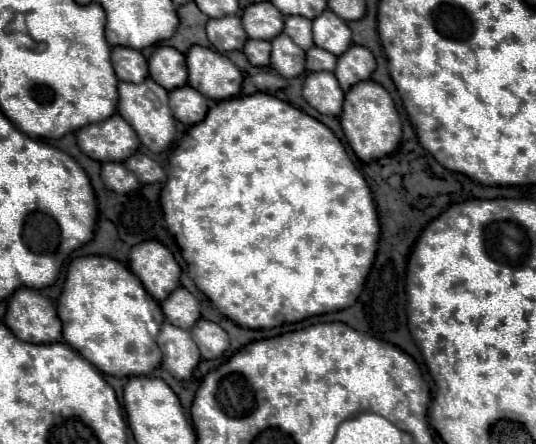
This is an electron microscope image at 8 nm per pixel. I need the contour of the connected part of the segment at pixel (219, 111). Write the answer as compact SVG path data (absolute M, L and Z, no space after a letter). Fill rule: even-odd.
M262 92L252 94L252 96L238 96L238 98L222 100L222 102L216 102L208 110L208 116L200 124L194 124L184 134L182 142L172 152L165 170L168 178L166 186L162 188L160 202L168 232L172 235L168 234L168 238L163 243L170 248L181 269L192 278L198 290L204 292L208 300L226 318L230 318L238 326L252 328L252 330L276 328L286 322L292 324L292 322L300 322L310 316L344 310L356 302L375 260L380 239L380 223L372 192L364 176L352 164L342 142L332 134L328 126L300 112L292 104L278 100L276 96L270 96L270 94L262 94Z

